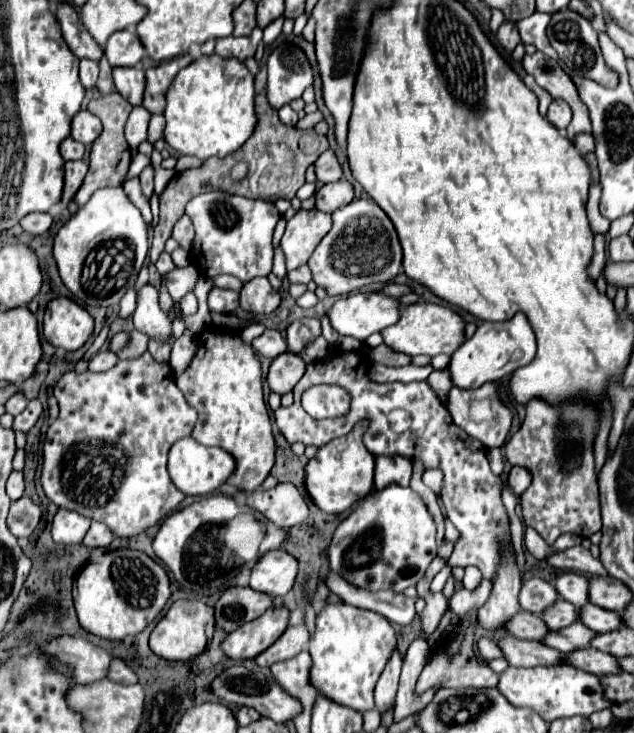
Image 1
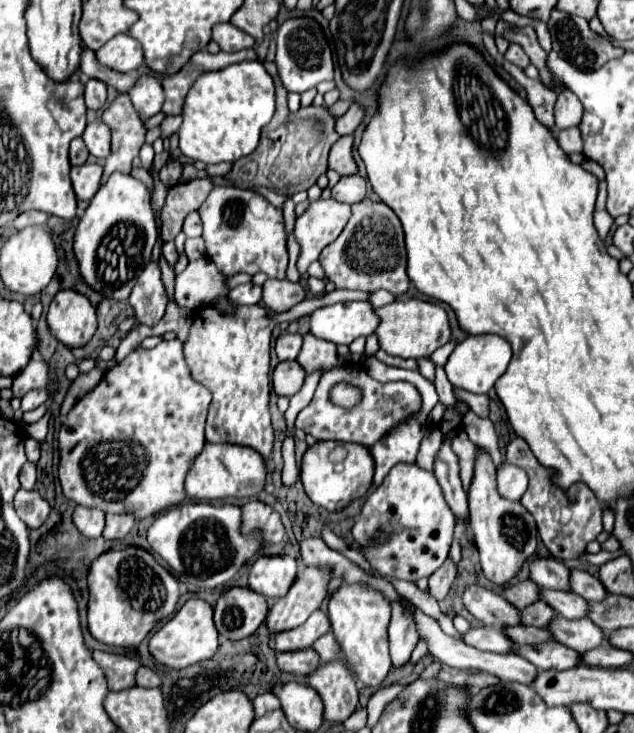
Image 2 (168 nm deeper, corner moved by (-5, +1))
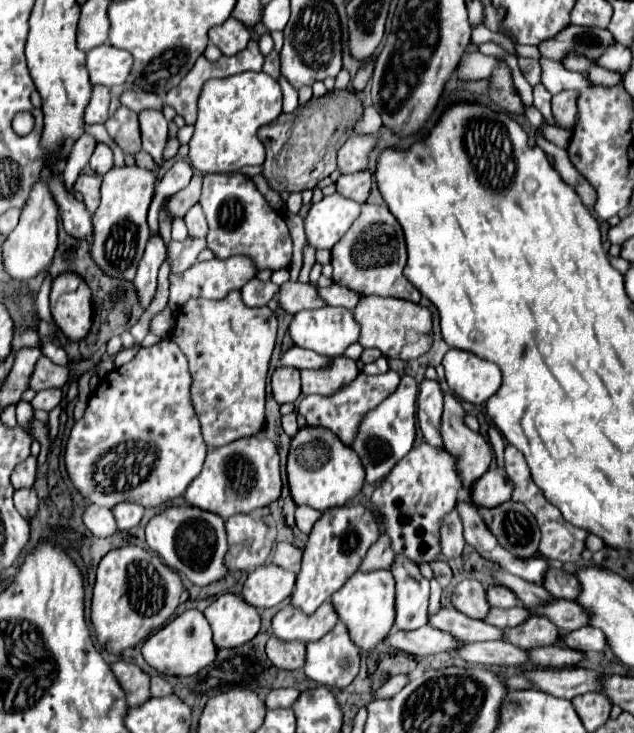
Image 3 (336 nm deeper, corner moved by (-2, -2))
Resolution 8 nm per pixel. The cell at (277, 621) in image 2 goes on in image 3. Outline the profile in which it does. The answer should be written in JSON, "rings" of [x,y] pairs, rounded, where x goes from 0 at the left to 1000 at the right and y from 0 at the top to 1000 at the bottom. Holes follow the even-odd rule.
{"rings":[[[573,688],[532,690],[513,696],[484,734],[478,750],[478,772],[468,786],[465,805],[459,810],[459,824],[472,827],[484,838],[494,838],[503,824],[519,819],[547,794],[547,789],[554,789],[566,778],[579,750],[598,737],[598,731],[598,707],[585,693]]]}

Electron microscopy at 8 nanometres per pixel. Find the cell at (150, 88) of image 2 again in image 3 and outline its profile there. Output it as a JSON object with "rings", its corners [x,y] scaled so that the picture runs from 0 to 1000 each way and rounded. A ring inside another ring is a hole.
{"rings":[[[226,150],[219,156],[222,169],[222,186],[226,186],[226,205],[235,207],[244,218],[244,224],[257,224],[257,205],[263,196],[263,164],[248,150]]]}

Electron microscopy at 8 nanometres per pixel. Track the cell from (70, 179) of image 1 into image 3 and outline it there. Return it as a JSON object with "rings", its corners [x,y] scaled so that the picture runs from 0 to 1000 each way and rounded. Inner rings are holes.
{"rings":[[[128,237],[118,248],[118,259],[131,265],[131,276],[140,289],[153,286],[156,278],[156,256],[159,256],[159,240],[153,237]]]}

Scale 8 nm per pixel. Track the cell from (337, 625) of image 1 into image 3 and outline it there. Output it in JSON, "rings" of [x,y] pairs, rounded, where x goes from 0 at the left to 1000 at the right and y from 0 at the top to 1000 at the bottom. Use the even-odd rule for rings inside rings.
{"rings":[[[588,778],[588,780],[560,780],[541,802],[535,802],[522,821],[550,857],[550,865],[563,884],[585,887],[601,879],[620,857],[620,819],[623,819],[623,791],[617,778]]]}

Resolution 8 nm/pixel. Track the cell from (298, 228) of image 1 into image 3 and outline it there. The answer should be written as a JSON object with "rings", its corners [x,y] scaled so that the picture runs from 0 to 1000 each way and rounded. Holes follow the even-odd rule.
{"rings":[[[535,262],[513,267],[506,276],[494,278],[481,297],[484,330],[500,341],[522,341],[532,327],[554,311],[569,289],[569,278],[538,267]]]}

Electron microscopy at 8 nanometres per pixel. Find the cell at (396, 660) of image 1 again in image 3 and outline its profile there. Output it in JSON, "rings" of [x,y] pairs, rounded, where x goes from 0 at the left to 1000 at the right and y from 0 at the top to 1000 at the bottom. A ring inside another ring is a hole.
{"rings":[[[623,759],[617,780],[626,791],[626,859],[658,859],[674,851],[677,791],[664,783],[661,772],[639,759]]]}

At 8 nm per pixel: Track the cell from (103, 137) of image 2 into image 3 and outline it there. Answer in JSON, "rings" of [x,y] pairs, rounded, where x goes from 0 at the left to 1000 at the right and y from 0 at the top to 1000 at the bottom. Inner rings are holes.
{"rings":[[[153,196],[153,205],[147,207],[147,213],[140,218],[140,226],[156,240],[172,235],[178,229],[178,207],[175,207],[175,202],[169,196]]]}

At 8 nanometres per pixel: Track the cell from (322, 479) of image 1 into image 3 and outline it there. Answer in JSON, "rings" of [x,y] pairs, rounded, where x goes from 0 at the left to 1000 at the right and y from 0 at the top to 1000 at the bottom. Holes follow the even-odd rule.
{"rings":[[[478,581],[459,598],[453,619],[453,658],[465,688],[481,688],[503,698],[513,698],[519,693],[547,688],[566,674],[576,658],[576,641],[563,617],[538,606],[538,600],[525,595],[525,589],[519,589],[516,584]]]}

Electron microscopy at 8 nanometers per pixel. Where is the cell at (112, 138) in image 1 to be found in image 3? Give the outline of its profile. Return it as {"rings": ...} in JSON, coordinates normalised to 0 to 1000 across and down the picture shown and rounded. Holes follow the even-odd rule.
{"rings":[[[191,145],[169,166],[169,180],[178,186],[178,191],[194,202],[200,210],[213,210],[222,205],[222,180],[219,180],[219,164],[216,156],[197,145]]]}

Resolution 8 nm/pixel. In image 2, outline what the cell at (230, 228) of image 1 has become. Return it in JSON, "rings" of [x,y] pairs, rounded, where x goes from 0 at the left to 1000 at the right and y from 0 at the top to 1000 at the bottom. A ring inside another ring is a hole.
{"rings":[[[356,252],[334,258],[334,263],[312,285],[322,310],[319,326],[325,332],[325,348],[356,378],[372,372],[401,375],[413,370],[423,378],[448,381],[454,364],[454,342],[445,288],[432,280],[420,280],[420,288],[413,293],[401,291],[391,280],[401,266],[401,261]]]}

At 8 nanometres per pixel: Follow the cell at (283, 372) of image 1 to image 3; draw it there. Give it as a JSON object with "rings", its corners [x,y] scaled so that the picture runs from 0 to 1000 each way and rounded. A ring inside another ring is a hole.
{"rings":[[[437,502],[431,516],[431,543],[440,551],[453,551],[453,548],[465,548],[468,540],[475,538],[475,518],[472,518],[472,505],[468,502]]]}

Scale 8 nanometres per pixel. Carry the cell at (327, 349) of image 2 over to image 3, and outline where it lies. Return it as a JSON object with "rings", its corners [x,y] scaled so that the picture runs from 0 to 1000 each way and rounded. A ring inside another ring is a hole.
{"rings":[[[532,486],[522,502],[513,505],[478,505],[475,524],[478,538],[503,538],[503,540],[525,540],[525,535],[538,532],[544,524],[554,524],[566,510],[563,494],[544,486]]]}

